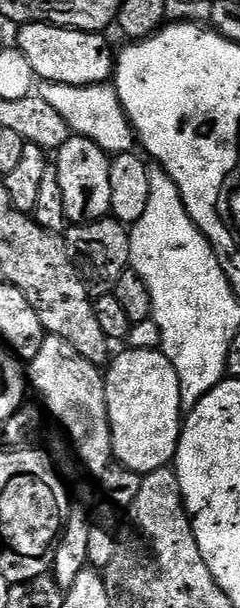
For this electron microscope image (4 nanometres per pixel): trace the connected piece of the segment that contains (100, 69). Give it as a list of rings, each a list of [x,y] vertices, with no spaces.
[[[37,21],[17,30],[16,48],[30,64],[35,78],[65,85],[101,85],[111,80],[115,54],[110,54],[106,37],[79,29],[61,29],[59,25],[45,25]]]

